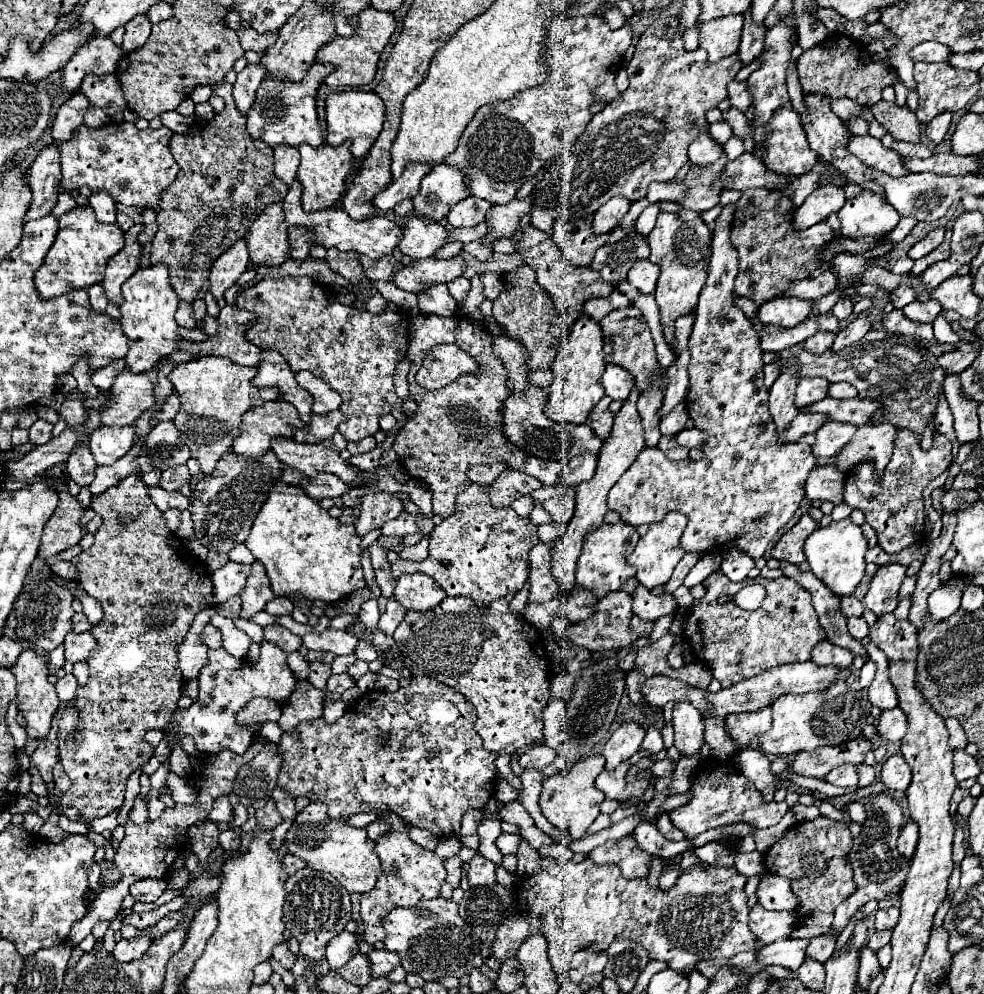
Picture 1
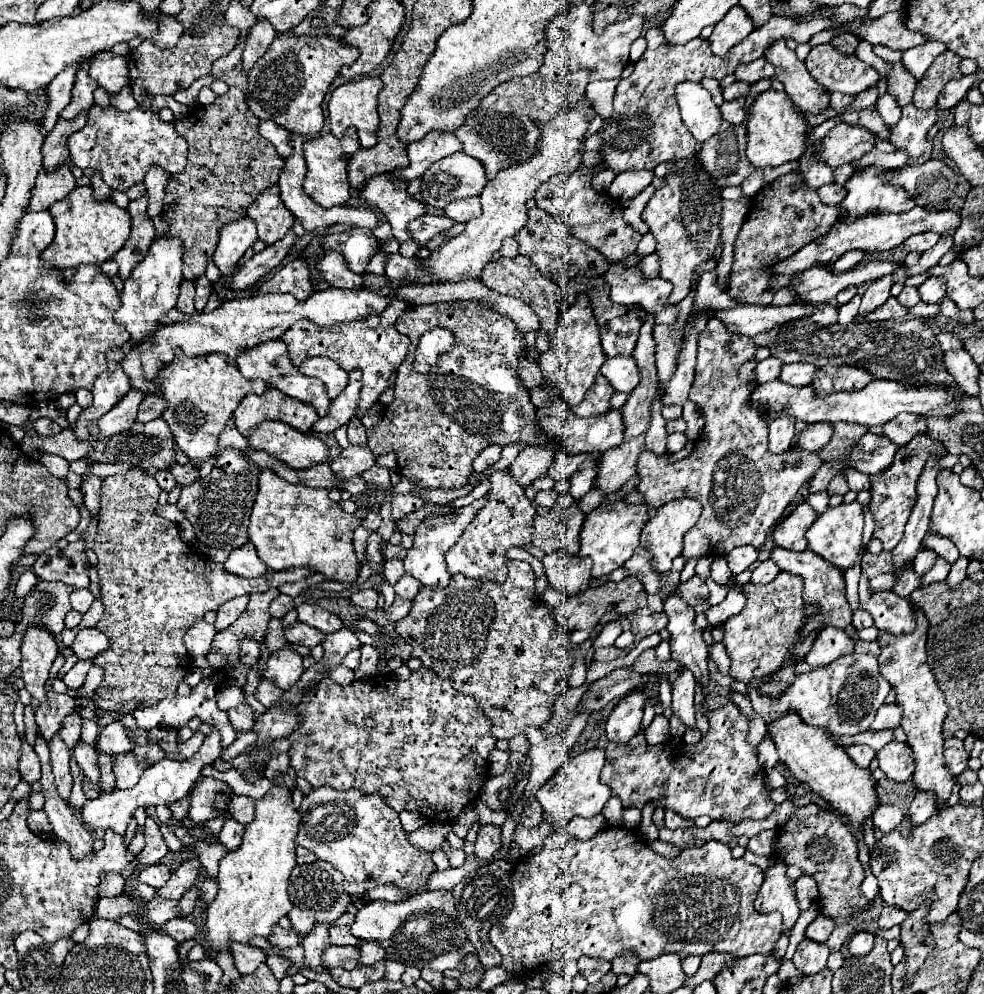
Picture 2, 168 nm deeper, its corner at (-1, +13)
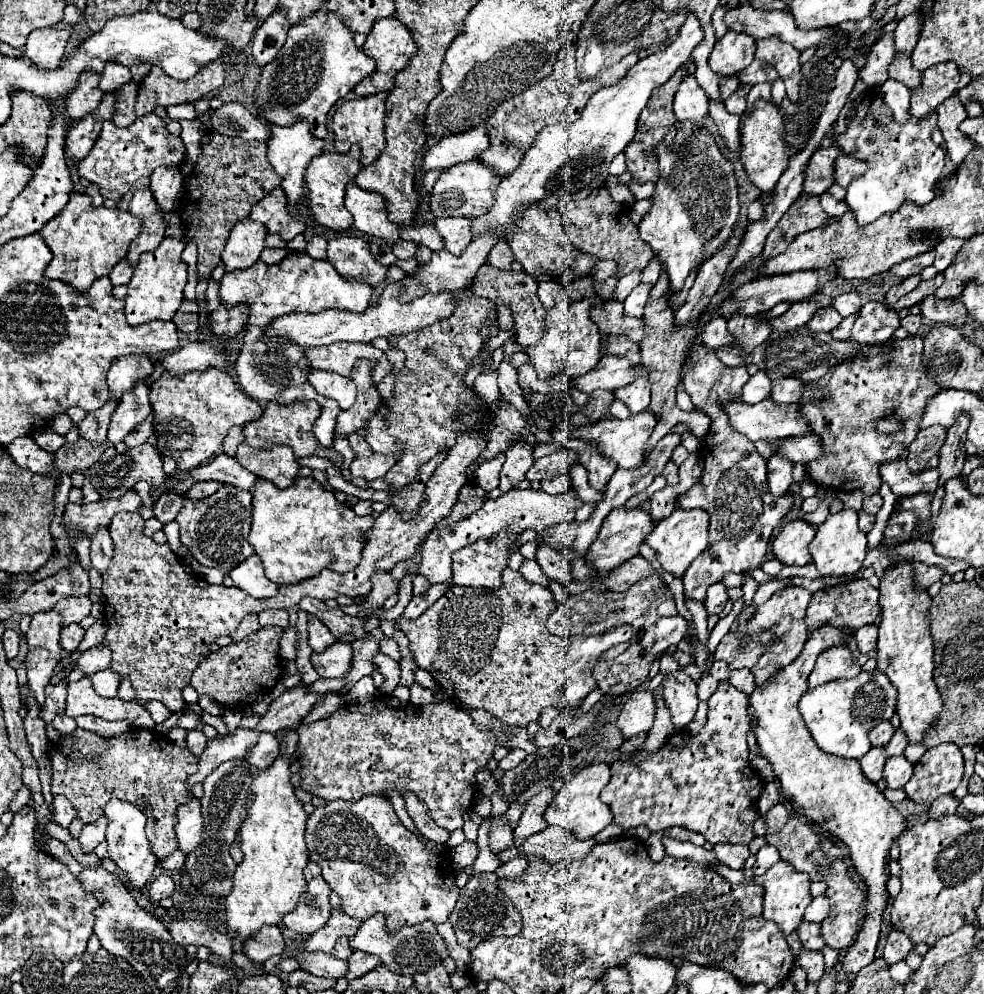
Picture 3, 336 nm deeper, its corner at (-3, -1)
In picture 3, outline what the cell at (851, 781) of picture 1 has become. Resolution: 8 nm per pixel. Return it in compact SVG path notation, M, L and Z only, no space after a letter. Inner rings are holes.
M872 748L864 758L860 758L860 766L862 772L866 774L866 778L870 778L872 782L878 782L882 778L882 768L886 762L886 748Z

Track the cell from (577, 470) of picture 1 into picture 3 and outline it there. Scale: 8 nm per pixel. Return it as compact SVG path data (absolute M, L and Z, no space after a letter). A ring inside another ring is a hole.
M554 476L550 480L542 482L542 490L548 494L562 494L564 490L568 490L572 486L572 478L570 476Z

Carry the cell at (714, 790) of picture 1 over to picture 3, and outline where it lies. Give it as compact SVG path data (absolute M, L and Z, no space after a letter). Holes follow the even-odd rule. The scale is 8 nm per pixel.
M720 682L718 690L708 700L708 722L698 734L676 732L670 742L666 742L660 752L648 756L642 764L614 762L612 778L602 790L602 802L612 810L614 822L622 828L636 828L640 824L648 826L652 832L660 832L672 826L684 826L688 830L700 832L710 844L730 842L730 844L750 844L754 838L752 826L744 824L738 816L746 808L754 806L762 794L762 778L748 764L748 744L746 736L750 730L748 716L748 696L736 690L728 682Z

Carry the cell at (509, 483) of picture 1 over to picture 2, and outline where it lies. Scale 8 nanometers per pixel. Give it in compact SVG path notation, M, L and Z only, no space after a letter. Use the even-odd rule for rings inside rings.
M526 446L510 464L510 474L520 486L530 486L536 478L544 476L552 464L552 450L546 446Z

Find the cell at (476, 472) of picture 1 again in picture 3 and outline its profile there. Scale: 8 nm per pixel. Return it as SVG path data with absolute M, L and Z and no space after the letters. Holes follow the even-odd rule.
M504 454L494 456L492 460L482 462L476 470L474 470L474 480L478 486L482 486L486 492L494 490L498 486L500 480L500 468L504 464Z

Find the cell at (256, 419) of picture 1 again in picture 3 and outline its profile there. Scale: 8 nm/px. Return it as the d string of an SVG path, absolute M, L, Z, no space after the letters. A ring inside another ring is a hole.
M300 400L300 402L290 402L290 404L274 404L268 402L264 406L262 416L256 422L250 422L248 426L244 426L244 436L246 436L246 444L250 444L252 448L268 448L274 444L282 444L292 448L296 458L304 458L304 456L312 456L314 448L318 446L318 440L312 432L314 420L320 416L320 404L316 400Z

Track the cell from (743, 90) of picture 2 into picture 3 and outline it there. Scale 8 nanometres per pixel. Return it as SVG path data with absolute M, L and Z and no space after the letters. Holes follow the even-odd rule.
M740 84L738 90L724 102L726 104L726 110L732 112L732 114L744 114L746 110L746 96L748 96L748 86L746 84Z

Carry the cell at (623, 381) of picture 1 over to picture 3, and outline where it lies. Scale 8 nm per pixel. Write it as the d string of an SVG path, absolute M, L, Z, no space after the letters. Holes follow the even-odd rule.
M638 378L632 386L616 390L614 396L618 400L622 400L632 414L644 412L650 404L650 382L648 382L648 378Z

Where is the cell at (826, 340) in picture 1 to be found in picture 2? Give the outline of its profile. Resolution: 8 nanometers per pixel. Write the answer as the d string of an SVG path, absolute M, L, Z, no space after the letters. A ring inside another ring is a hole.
M822 304L822 308L818 308L818 312L814 312L812 320L822 324L822 326L836 324L836 320L838 320L838 308L832 306L832 304Z

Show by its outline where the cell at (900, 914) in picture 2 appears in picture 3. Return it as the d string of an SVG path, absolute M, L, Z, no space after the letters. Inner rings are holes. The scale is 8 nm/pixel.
M900 930L890 932L886 948L884 948L884 960L886 960L886 964L892 966L892 964L904 960L912 948L914 948L914 944L910 942L910 938L904 932L900 932Z

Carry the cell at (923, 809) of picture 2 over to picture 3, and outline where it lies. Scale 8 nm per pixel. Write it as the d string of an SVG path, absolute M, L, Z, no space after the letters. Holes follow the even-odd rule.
M944 794L944 796L936 798L936 802L932 802L930 818L940 818L940 816L956 814L958 806L960 806L960 802L954 798L954 794Z

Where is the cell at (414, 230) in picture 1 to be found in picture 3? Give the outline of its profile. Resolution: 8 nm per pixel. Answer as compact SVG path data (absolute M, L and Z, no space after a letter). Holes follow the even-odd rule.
M348 182L344 206L354 216L354 226L360 232L382 238L388 244L398 240L398 226L386 220L388 216L386 216L386 206L382 196L360 190L354 182Z

